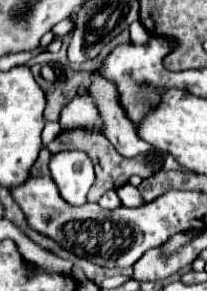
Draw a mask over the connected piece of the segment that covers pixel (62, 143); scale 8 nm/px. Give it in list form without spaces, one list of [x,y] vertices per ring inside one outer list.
[[[70,130],[70,132],[62,132],[58,134],[50,144],[48,144],[48,150],[54,152],[54,150],[82,150],[90,156],[90,160],[94,162],[94,168],[96,168],[96,182],[94,186],[90,188],[90,202],[96,202],[104,192],[108,190],[118,190],[120,186],[124,186],[128,182],[130,176],[138,174],[142,178],[148,178],[152,176],[150,174],[150,168],[142,162],[142,158],[134,158],[134,160],[128,160],[128,158],[122,158],[114,146],[110,146],[110,140],[102,134],[92,134],[92,132],[86,132],[86,130]]]

